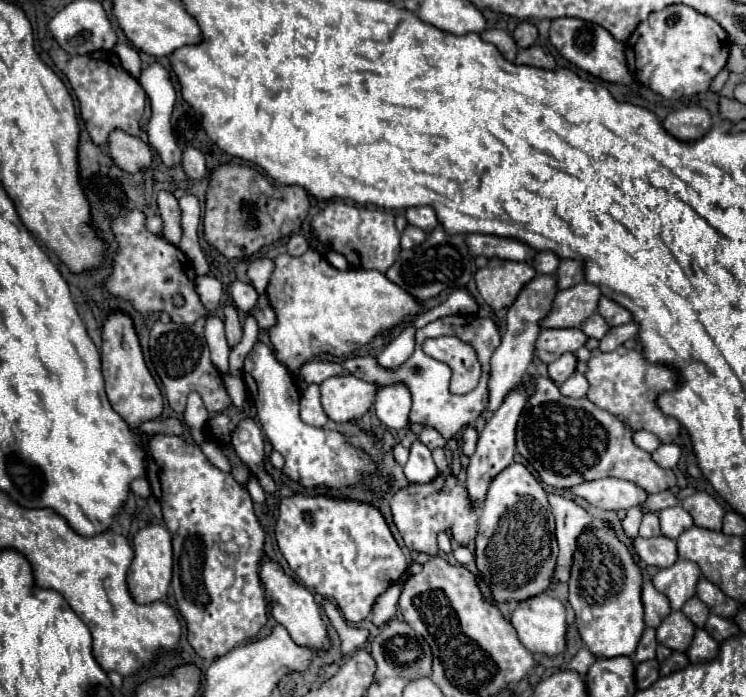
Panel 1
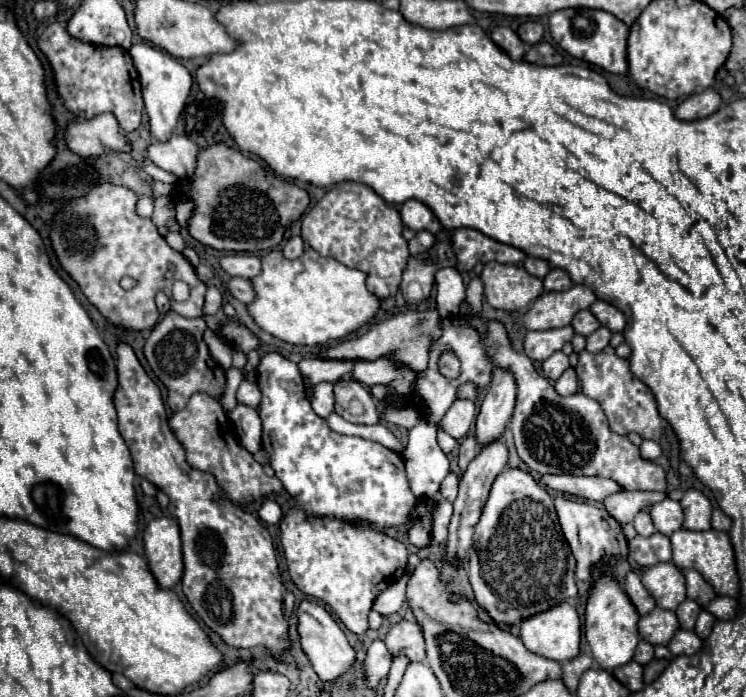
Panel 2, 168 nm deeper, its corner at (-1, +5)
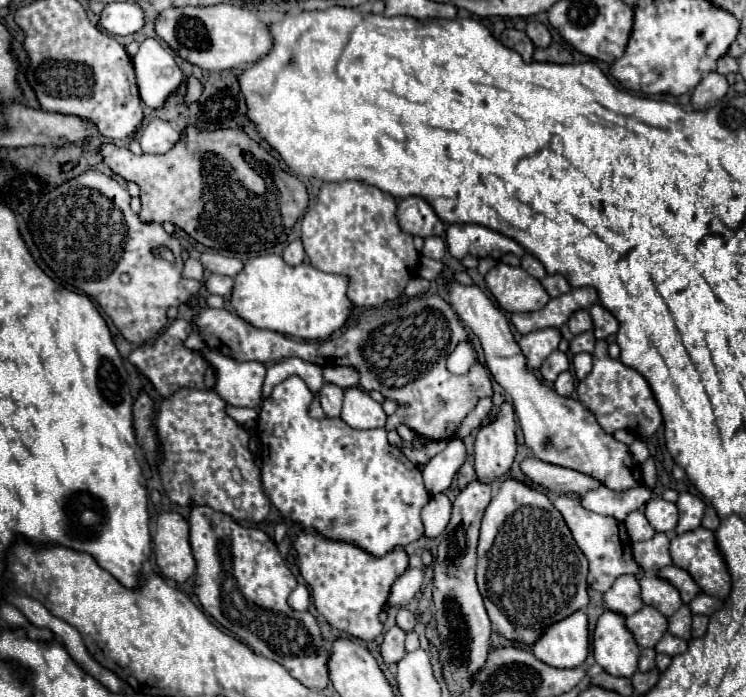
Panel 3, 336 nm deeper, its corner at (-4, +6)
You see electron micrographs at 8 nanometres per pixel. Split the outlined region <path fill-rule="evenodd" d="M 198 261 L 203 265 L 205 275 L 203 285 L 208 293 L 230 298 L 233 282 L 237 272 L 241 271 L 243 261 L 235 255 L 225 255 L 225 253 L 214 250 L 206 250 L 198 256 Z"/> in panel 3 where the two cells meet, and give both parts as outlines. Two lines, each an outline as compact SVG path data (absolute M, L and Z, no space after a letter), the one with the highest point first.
M206 250L198 256L198 261L203 265L204 272L210 274L228 275L235 278L237 272L241 271L243 261L235 255L225 255L225 253L214 250Z
M207 273L204 278L203 285L208 293L230 298L231 290L233 289L234 278L228 275L210 274Z

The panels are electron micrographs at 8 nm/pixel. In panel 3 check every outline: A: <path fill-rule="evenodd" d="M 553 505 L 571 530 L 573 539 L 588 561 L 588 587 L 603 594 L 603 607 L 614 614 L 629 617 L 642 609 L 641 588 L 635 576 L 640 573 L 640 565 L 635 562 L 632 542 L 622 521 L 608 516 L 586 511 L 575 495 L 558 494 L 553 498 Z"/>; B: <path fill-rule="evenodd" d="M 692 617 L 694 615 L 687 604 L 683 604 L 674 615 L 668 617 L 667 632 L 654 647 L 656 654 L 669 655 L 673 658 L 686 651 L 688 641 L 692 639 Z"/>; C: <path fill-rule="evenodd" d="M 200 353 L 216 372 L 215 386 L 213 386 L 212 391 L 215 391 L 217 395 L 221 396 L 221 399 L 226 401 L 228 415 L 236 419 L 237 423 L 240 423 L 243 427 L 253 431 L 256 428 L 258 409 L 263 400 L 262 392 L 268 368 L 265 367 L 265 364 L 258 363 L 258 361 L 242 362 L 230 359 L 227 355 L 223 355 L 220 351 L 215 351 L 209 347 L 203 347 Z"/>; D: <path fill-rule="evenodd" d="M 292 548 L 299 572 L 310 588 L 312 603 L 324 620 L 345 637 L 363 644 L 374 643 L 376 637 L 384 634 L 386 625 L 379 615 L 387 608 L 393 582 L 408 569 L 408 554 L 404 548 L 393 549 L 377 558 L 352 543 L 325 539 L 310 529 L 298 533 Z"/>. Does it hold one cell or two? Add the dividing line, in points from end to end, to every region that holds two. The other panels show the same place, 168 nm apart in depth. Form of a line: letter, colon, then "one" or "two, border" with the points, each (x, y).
A: two, border (634, 576), (627, 573), (621, 574), (604, 594)
B: two, border (667, 632), (677, 636), (687, 641)
C: two, border (226, 404), (242, 407), (257, 409)
D: one

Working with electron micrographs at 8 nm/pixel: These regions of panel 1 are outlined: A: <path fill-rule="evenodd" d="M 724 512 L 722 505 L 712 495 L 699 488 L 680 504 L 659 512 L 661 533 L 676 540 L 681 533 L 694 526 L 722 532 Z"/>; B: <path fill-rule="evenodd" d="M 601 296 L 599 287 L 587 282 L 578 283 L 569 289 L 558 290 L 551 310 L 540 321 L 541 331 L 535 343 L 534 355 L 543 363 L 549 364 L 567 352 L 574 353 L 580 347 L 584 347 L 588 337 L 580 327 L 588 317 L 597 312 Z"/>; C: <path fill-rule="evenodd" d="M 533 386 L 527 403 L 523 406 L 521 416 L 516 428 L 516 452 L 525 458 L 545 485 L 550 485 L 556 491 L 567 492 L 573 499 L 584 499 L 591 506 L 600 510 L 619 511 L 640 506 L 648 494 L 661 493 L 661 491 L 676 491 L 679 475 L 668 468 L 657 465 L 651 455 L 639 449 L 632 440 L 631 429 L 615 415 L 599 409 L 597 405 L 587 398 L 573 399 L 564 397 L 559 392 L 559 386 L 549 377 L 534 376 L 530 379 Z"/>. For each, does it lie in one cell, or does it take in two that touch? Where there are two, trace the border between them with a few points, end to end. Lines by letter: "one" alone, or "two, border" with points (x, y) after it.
A: two, border (680, 504), (692, 518), (694, 525)
B: two, border (541, 328), (560, 328), (579, 328)
C: two, border (566, 491), (574, 484), (580, 482), (604, 476), (615, 476), (630, 480), (648, 493)

